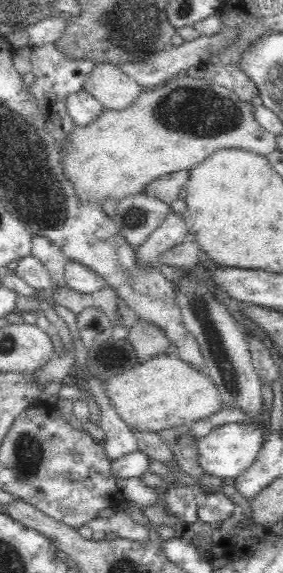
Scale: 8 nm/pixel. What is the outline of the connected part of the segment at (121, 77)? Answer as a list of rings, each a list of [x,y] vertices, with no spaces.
[[[111,63],[94,65],[84,91],[106,109],[125,110],[135,102],[143,87]]]

